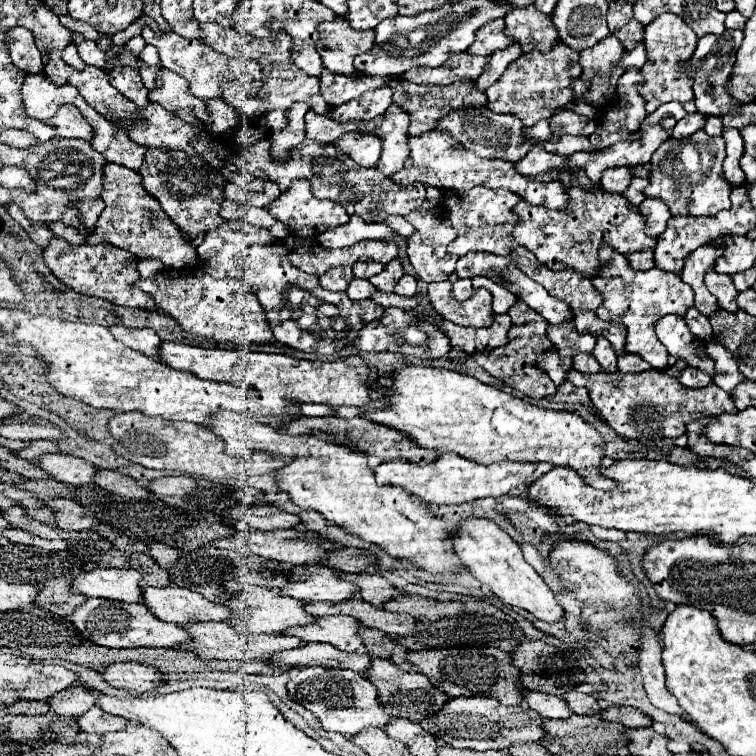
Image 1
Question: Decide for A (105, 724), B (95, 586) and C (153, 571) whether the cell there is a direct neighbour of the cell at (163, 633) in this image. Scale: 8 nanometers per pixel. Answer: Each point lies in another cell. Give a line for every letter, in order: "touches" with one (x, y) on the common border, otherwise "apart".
A: apart
B: touches (112, 599)
C: apart

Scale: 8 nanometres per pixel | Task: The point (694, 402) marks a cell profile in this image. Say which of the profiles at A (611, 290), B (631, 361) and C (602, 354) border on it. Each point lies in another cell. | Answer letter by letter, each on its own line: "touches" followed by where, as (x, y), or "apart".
A: touches (660, 370)
B: touches (633, 372)
C: touches (609, 371)

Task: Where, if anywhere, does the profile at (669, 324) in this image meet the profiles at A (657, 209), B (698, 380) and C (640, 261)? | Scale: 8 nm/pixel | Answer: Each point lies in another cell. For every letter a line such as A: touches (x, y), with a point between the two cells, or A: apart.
A: apart
B: touches (700, 370)
C: apart

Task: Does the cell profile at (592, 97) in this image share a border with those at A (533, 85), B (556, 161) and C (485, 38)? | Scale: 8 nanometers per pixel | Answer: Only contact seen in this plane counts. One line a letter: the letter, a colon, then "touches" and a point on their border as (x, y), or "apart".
A: touches (579, 64)
B: apart
C: apart

